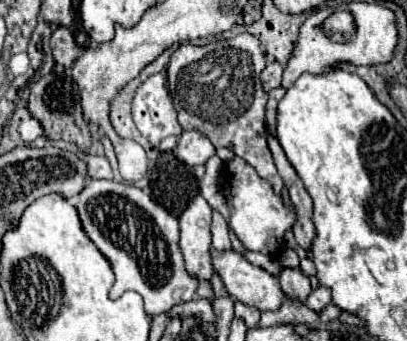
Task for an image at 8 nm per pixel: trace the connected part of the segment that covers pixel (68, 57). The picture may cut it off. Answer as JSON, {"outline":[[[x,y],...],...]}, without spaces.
{"outline":[[[56,28],[54,34],[52,34],[52,54],[54,54],[54,60],[56,64],[60,64],[62,68],[70,68],[76,58],[78,58],[78,46],[70,34],[68,28]]]}

